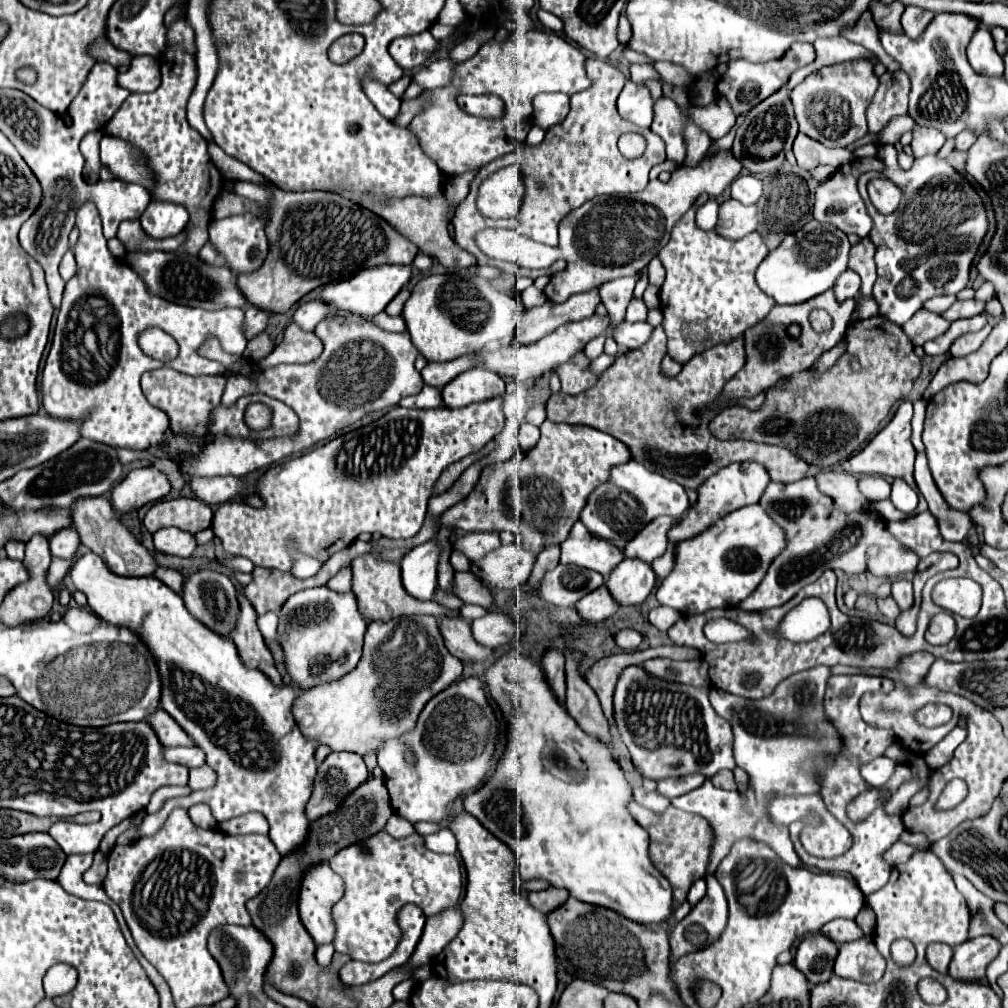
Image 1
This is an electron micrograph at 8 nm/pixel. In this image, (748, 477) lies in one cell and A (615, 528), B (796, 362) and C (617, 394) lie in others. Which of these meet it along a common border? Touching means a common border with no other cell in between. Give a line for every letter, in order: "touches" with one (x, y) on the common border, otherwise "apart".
A: touches (684, 513)
B: apart
C: touches (738, 462)

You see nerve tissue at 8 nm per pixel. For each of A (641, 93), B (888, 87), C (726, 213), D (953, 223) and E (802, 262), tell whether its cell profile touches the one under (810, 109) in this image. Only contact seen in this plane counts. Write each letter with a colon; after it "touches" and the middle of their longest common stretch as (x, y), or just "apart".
A: apart
B: touches (869, 103)
C: apart
D: apart
E: apart

